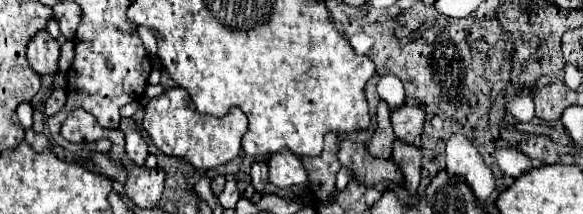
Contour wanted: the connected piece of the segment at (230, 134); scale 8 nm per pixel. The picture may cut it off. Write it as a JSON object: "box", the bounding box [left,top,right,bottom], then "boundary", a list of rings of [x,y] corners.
{"box":[143,86,247,170],"boundary":[[[177,86],[149,100],[145,106],[143,128],[161,152],[185,158],[199,170],[209,170],[233,160],[241,152],[241,138],[247,132],[247,116],[241,108],[231,108],[223,118],[201,116],[189,92]]]}

